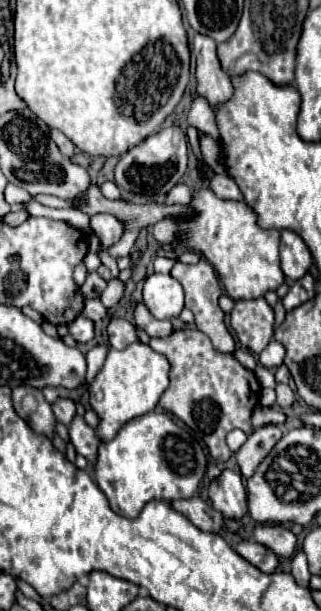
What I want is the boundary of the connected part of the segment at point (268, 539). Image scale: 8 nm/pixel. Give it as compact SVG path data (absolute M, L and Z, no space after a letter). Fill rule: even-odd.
M256 524L254 540L268 546L274 554L282 558L290 558L296 550L294 532L282 524Z

